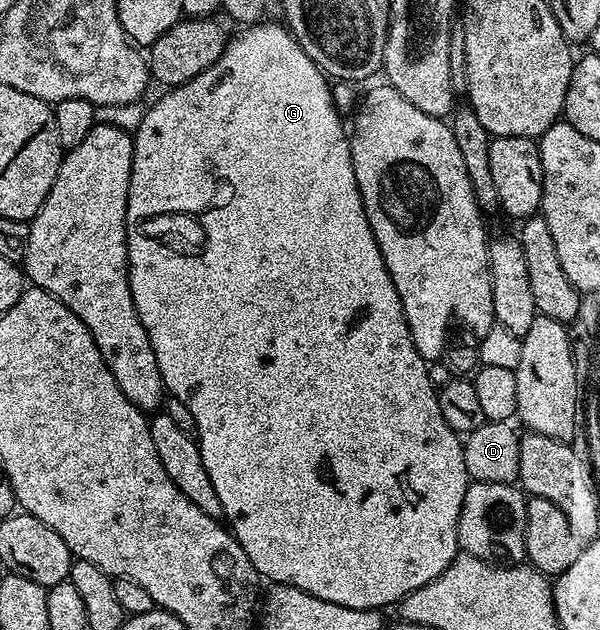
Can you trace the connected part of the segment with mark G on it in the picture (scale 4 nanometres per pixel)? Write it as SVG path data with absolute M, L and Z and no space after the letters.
M259 22L243 27L239 31L242 33L235 40L231 39L227 43L222 57L215 64L208 66L208 70L196 74L196 78L163 91L166 93L143 114L138 129L133 129L134 157L132 158L132 174L128 186L128 206L126 207L126 262L130 270L132 302L136 306L136 314L154 347L156 366L160 366L163 389L170 396L180 398L180 402L184 402L184 406L188 406L188 410L192 410L200 458L204 458L204 470L208 470L208 478L212 478L212 486L216 489L216 495L220 497L222 516L230 531L240 542L244 554L248 554L259 577L266 579L267 576L268 581L275 584L290 584L297 590L306 591L310 595L315 595L316 598L338 603L340 606L382 610L386 608L385 604L397 605L408 594L420 590L420 586L432 582L432 578L444 574L444 570L448 570L454 557L459 555L460 506L464 502L466 487L472 483L468 470L464 466L464 450L462 449L464 440L459 433L450 429L448 422L444 422L444 418L440 414L438 389L430 380L428 362L424 358L420 358L420 354L412 342L412 334L408 330L408 322L404 318L400 294L396 294L396 286L388 274L382 251L372 234L372 226L368 222L368 214L352 166L350 138L347 129L342 129L343 117L334 104L331 81L326 73L312 62L312 58L308 58L308 54L304 54L304 50L296 42L296 38L290 33L289 28L281 23L278 23L279 25L266 23Z

